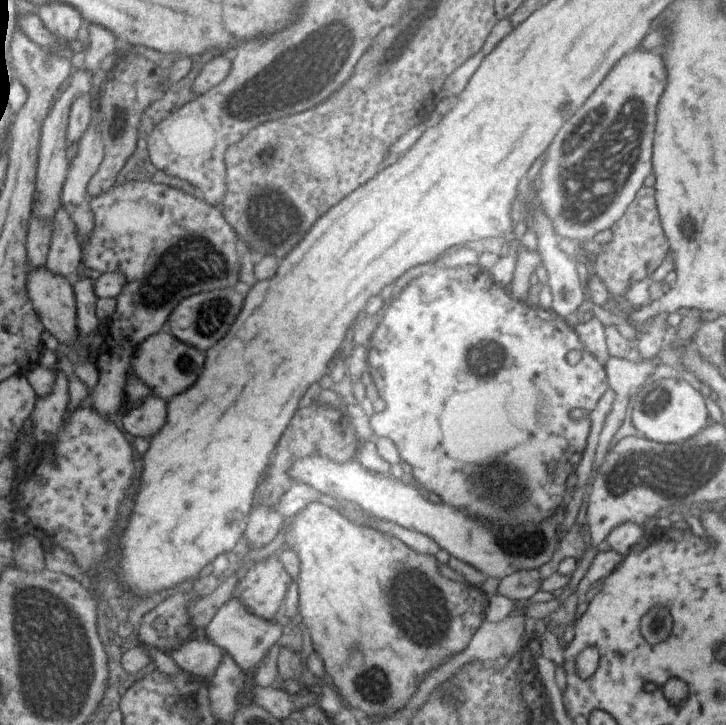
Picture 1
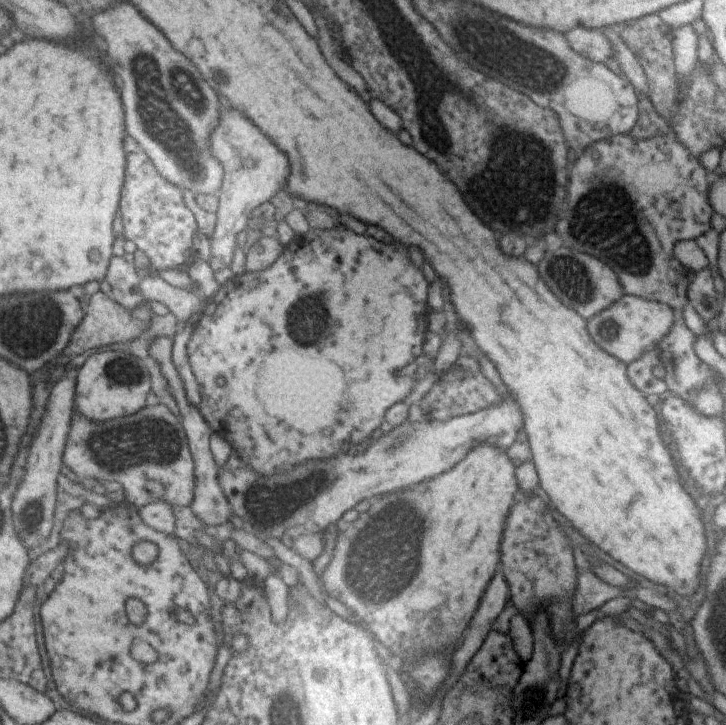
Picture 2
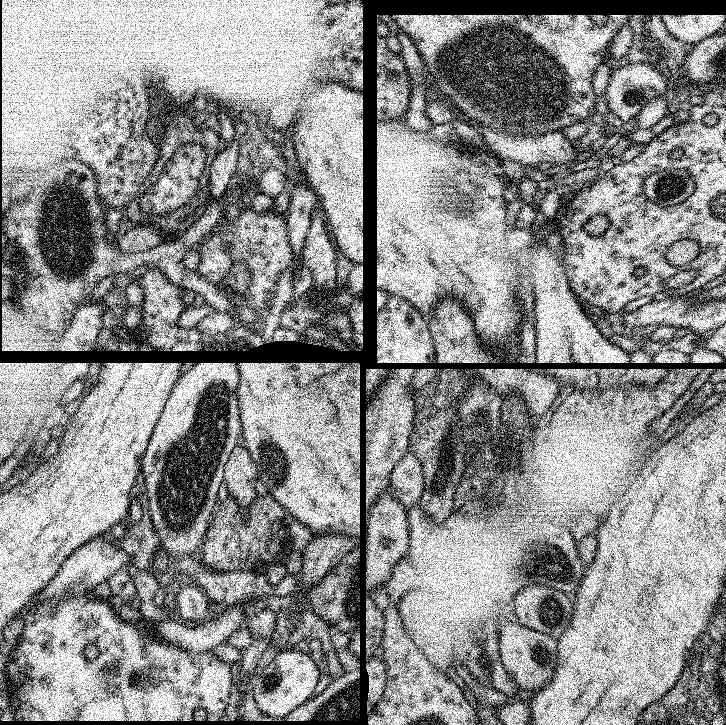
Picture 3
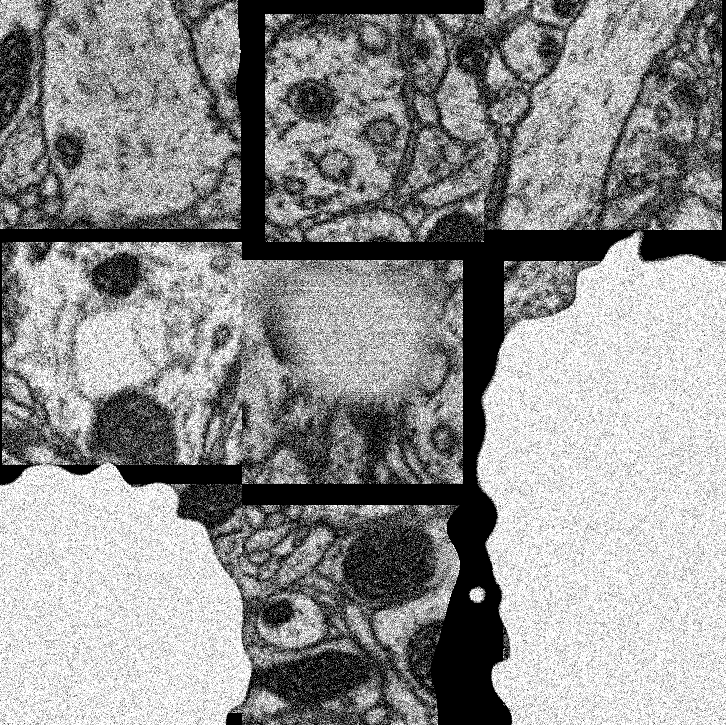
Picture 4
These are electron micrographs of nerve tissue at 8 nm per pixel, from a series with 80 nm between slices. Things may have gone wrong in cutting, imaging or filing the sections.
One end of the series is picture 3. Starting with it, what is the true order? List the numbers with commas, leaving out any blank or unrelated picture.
3, 4, 1, 2

